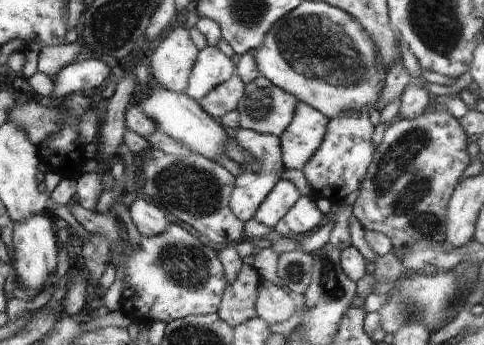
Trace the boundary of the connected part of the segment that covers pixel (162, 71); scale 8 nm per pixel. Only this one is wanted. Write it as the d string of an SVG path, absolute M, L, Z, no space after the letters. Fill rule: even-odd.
M175 28L157 45L146 63L152 81L170 90L185 92L198 53L188 30Z

